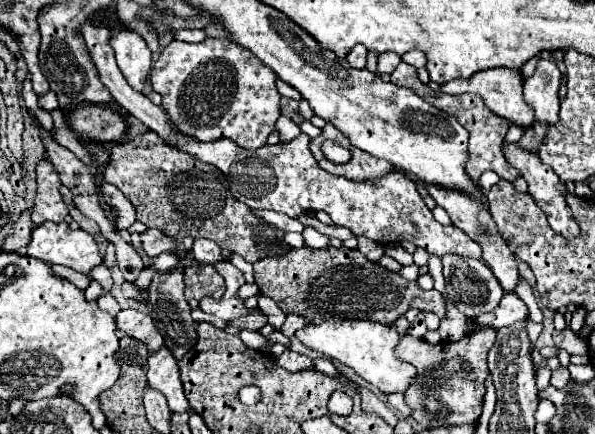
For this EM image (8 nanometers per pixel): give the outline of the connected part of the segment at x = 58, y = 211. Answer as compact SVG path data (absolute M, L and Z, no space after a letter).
M41 159L37 163L37 197L35 197L35 205L33 205L33 223L35 227L41 225L43 221L53 221L53 223L61 223L67 215L67 205L61 199L59 187L59 175L55 173L55 167Z

